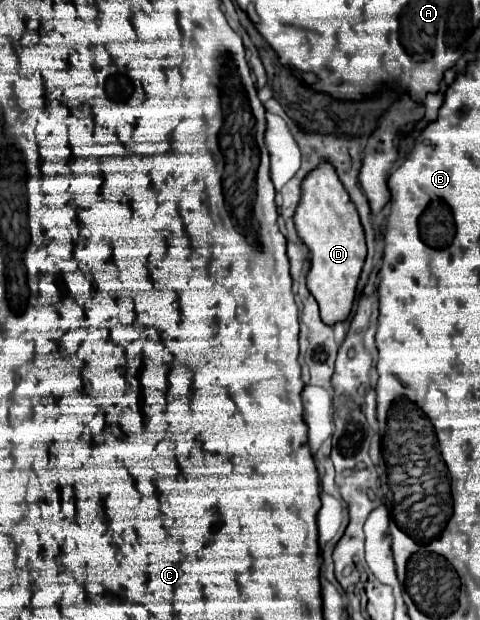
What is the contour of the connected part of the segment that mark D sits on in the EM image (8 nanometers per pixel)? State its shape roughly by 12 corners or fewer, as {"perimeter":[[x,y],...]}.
{"perimeter":[[329,163],[305,179],[295,227],[327,325],[345,321],[367,257]]}

